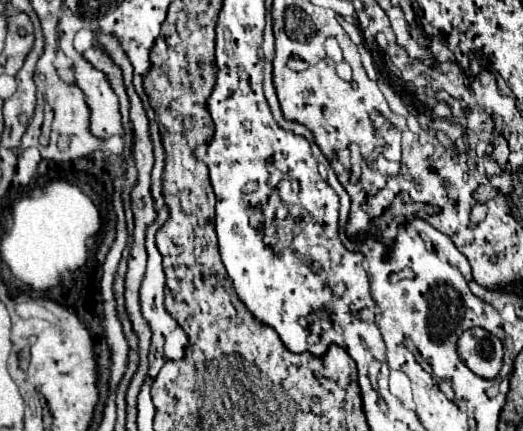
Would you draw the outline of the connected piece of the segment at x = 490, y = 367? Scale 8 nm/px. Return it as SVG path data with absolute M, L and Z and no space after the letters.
M474 327L460 335L456 351L466 367L484 379L494 379L502 365L502 341L486 329Z

